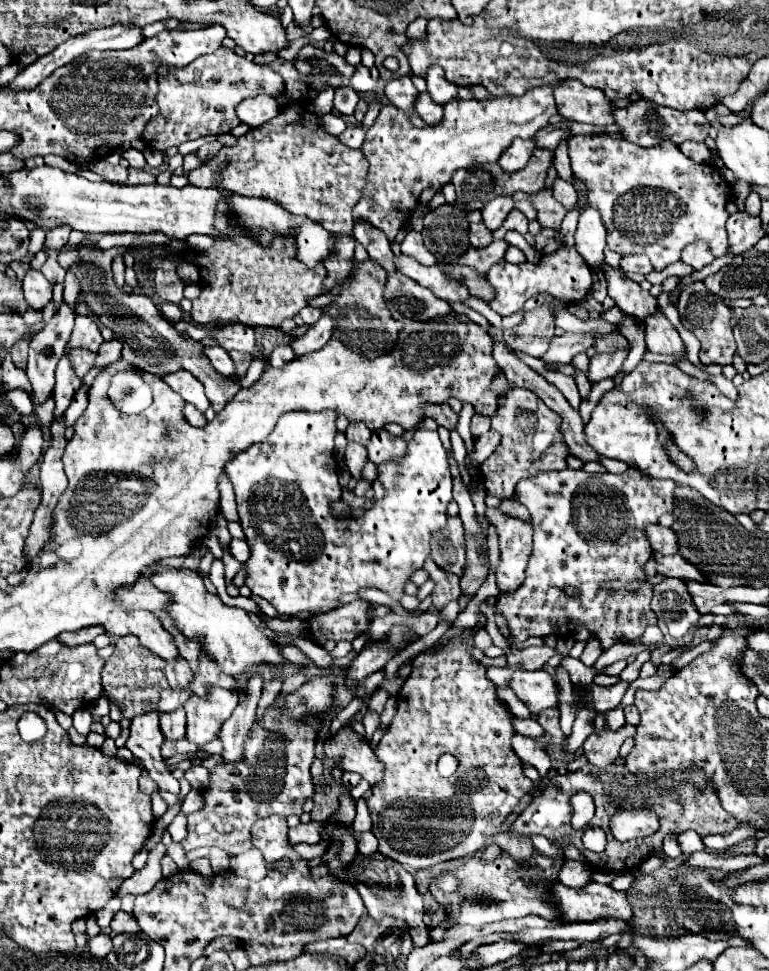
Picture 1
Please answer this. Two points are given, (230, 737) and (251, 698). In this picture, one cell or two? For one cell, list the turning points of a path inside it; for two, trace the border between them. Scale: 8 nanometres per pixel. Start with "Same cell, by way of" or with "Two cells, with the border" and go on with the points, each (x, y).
Same cell, by way of (241, 719)

